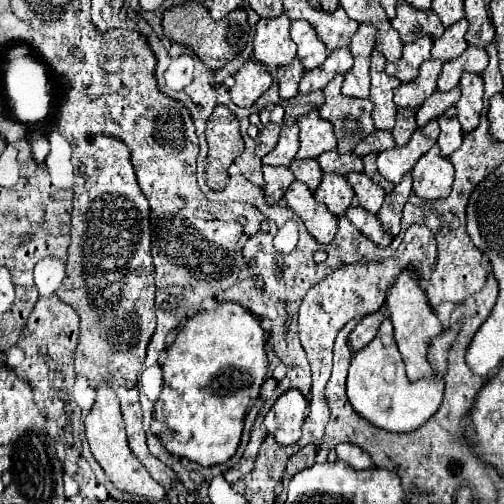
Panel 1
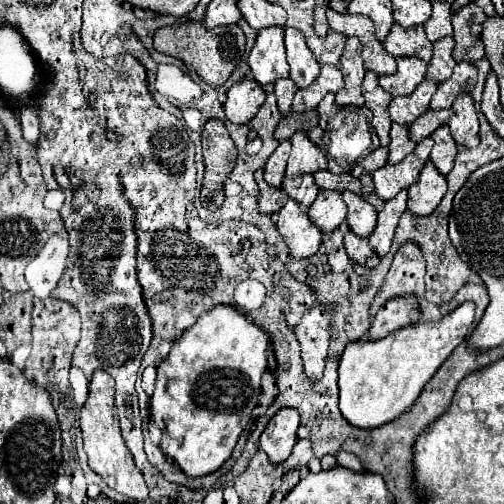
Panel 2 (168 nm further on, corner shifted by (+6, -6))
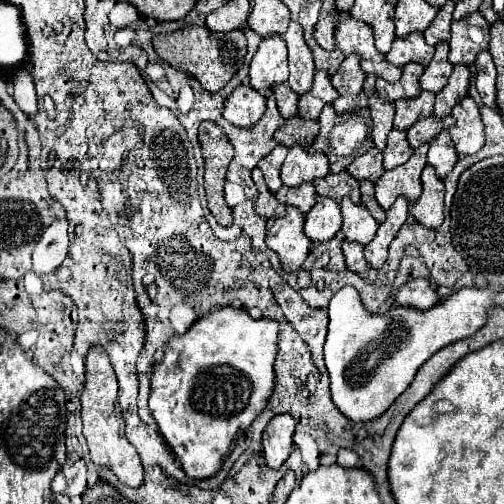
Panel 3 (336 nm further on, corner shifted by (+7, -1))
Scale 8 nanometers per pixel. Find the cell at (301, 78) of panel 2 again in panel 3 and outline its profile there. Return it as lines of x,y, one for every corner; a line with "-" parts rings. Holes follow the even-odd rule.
289,22
289,28
285,32
285,42
289,48
289,86
297,94
305,94
315,76
315,64
309,46
303,40
303,30
297,22

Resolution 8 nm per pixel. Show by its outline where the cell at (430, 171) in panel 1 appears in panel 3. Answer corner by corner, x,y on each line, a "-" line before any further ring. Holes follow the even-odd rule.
425,166
421,174
423,192
411,206
411,214
423,226
439,226
443,222
443,180
437,178
433,166

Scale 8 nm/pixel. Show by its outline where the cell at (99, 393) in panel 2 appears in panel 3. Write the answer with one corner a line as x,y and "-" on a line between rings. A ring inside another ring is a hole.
97,346
89,350
85,360
85,388
81,392
81,420
83,420
83,436
87,440
91,460
97,466
109,468
123,484
131,488
139,488
143,482
143,466
137,456
137,450
125,438
125,422
121,416
121,408
117,402
117,380
111,368
109,358

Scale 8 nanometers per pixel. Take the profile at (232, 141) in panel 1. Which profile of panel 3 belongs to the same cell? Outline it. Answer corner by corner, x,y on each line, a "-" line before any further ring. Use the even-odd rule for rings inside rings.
209,120
201,122
201,126
199,126
199,144
203,150
203,158
205,158
203,186
205,186
209,210
221,226
229,226
231,208
225,204
223,184
225,184
227,166
233,158
233,146
225,138
225,132
221,130
221,126
217,126
215,122
209,122

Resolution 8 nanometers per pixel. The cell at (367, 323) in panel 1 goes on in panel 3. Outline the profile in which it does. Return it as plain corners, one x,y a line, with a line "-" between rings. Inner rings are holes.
425,278
411,280
399,288
399,292
393,296
393,308
415,308
415,310
429,310
439,302
439,296
433,288
433,284

